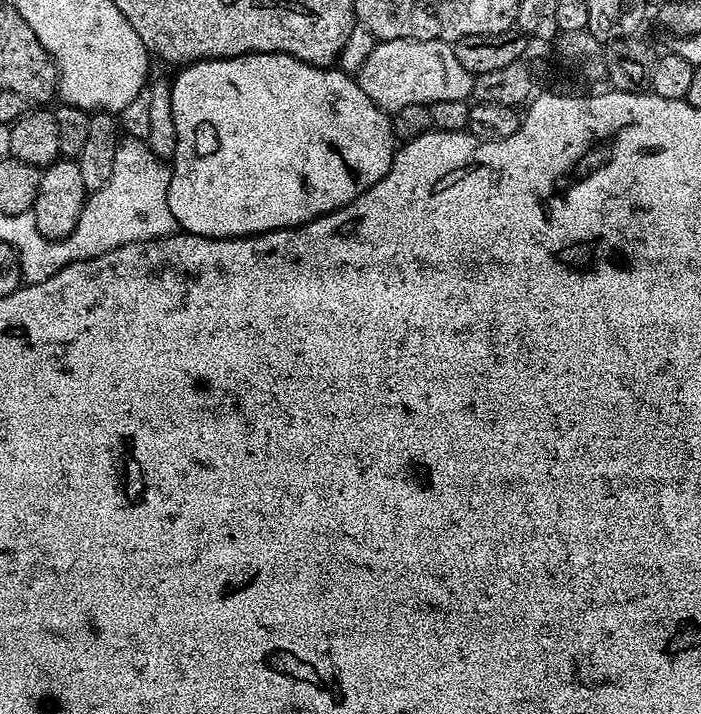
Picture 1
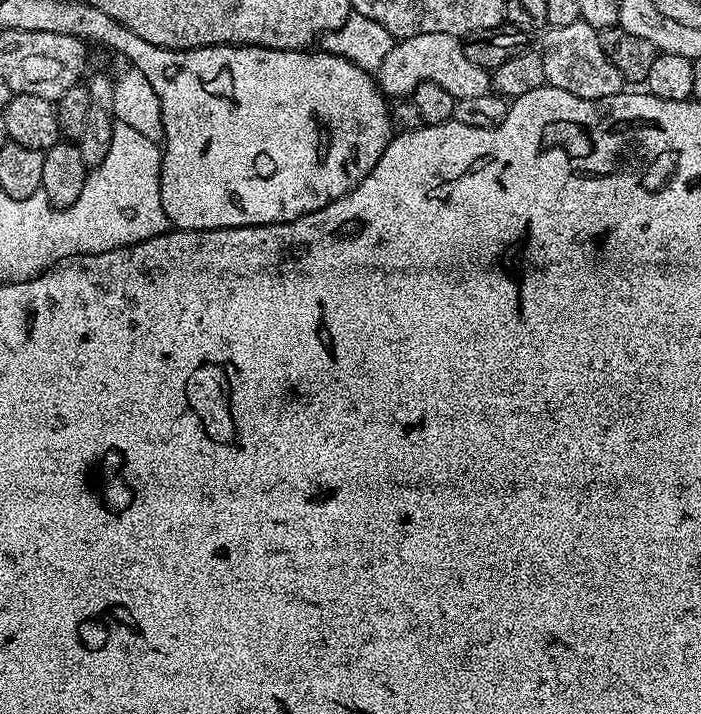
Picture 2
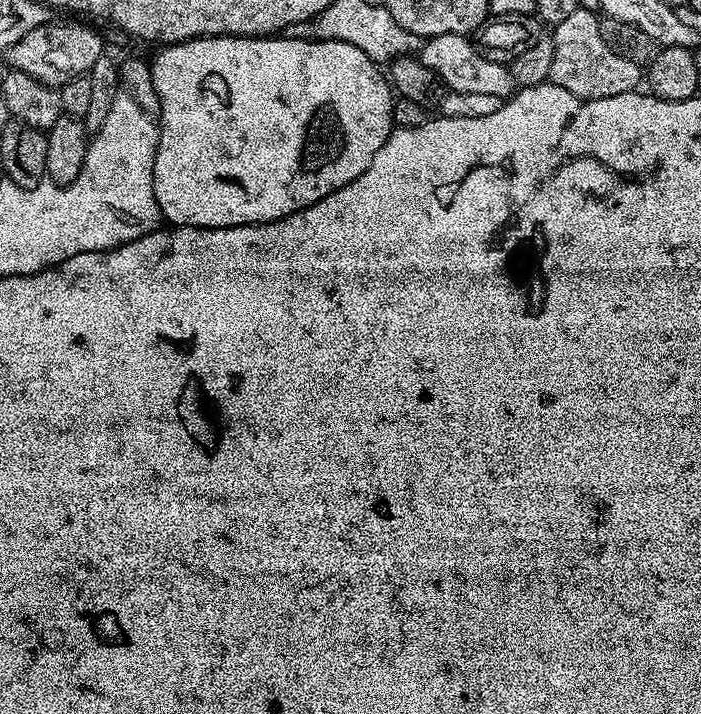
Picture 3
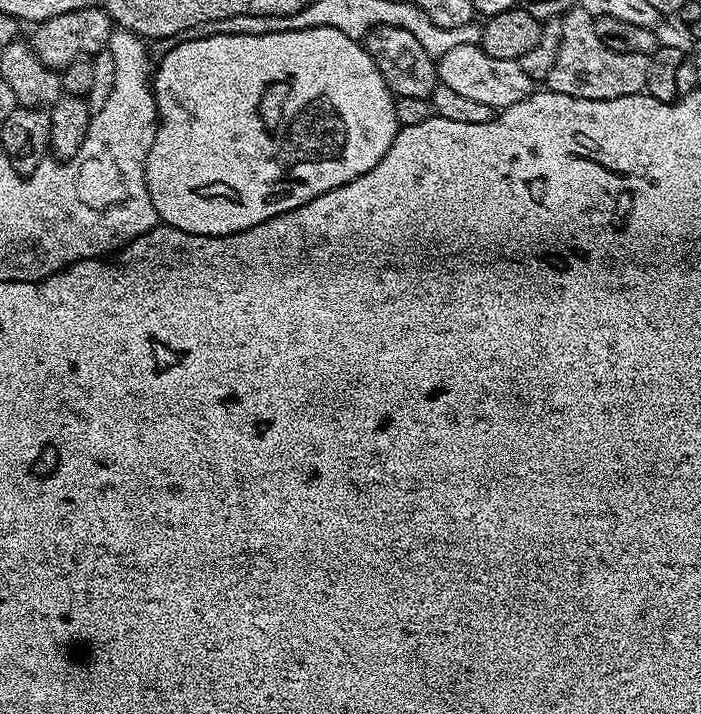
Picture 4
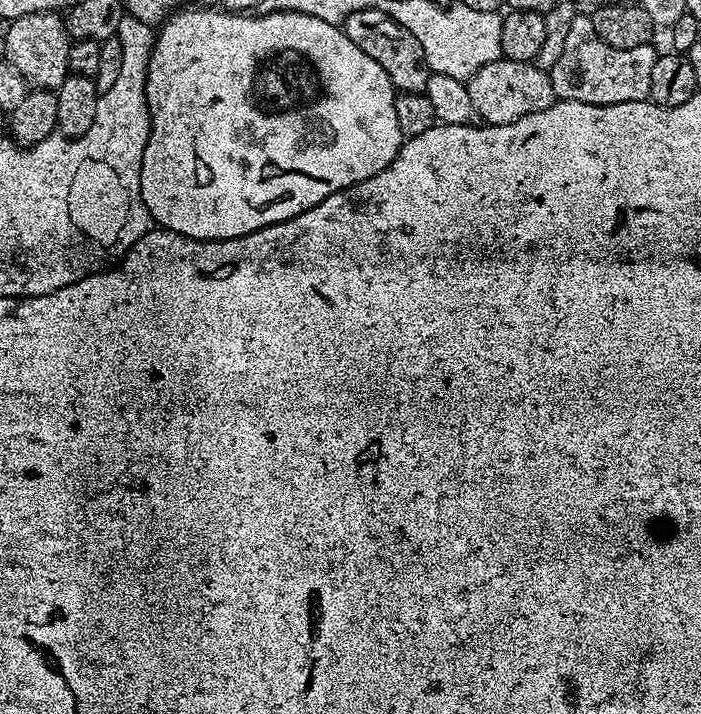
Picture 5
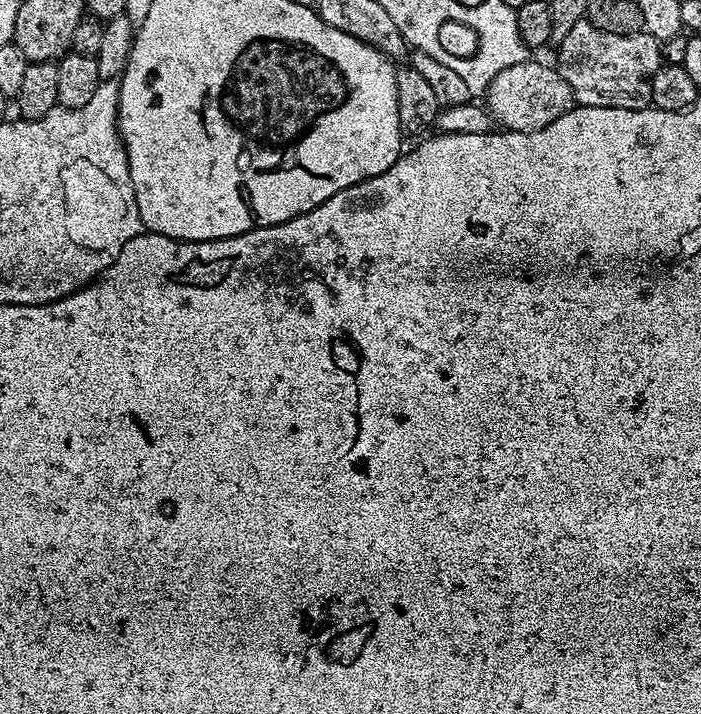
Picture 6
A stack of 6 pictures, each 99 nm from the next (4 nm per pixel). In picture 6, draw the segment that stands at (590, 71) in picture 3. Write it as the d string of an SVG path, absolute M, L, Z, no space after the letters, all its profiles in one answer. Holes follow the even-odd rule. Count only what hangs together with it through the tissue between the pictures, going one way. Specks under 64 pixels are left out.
M585 18L559 44L560 53L554 64L562 78L566 78L566 86L570 86L577 105L642 110L652 102L652 79L662 63L661 45L649 32L641 30L629 36L606 34L606 30L598 30Z

